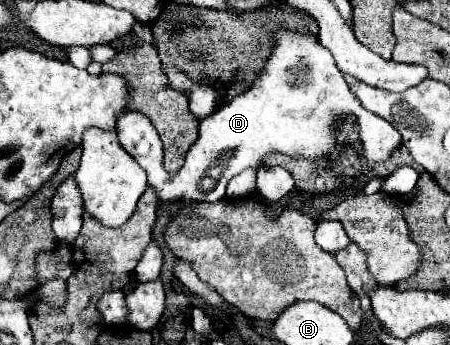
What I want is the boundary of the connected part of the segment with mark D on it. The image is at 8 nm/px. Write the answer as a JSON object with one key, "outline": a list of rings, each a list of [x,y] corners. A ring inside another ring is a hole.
{"outline":[[[284,29],[284,31],[274,33],[274,39],[276,39],[276,47],[272,49],[272,55],[268,57],[256,83],[248,91],[234,97],[230,103],[216,109],[212,115],[208,115],[200,123],[200,137],[190,147],[188,157],[186,157],[186,165],[178,173],[167,173],[164,169],[161,157],[163,156],[162,141],[146,115],[142,115],[138,111],[128,111],[118,119],[118,127],[116,127],[118,141],[136,159],[136,163],[148,173],[148,185],[156,191],[158,203],[172,205],[182,199],[184,201],[220,201],[220,199],[224,199],[226,185],[234,175],[238,175],[240,171],[244,171],[248,167],[254,167],[254,169],[260,167],[260,159],[272,151],[280,151],[290,157],[304,157],[310,161],[320,159],[320,157],[328,155],[334,147],[336,119],[340,115],[348,115],[348,113],[356,115],[356,119],[358,119],[358,135],[362,141],[362,155],[368,161],[384,161],[392,155],[394,149],[398,149],[398,145],[402,143],[400,133],[392,127],[392,123],[374,115],[372,111],[366,111],[358,103],[358,99],[350,91],[346,79],[342,77],[340,69],[336,67],[334,57],[330,55],[330,51],[326,47],[320,45],[320,41],[316,37],[300,35],[300,33]]]}

